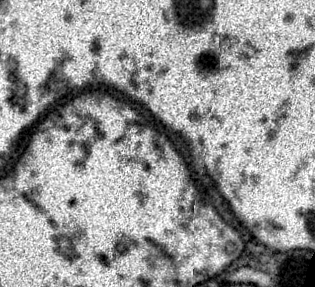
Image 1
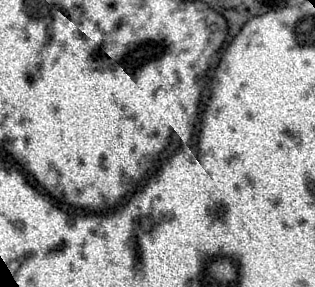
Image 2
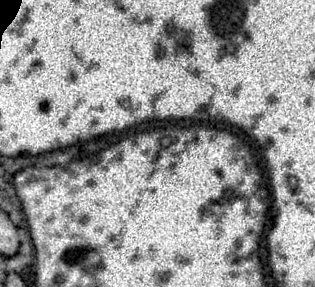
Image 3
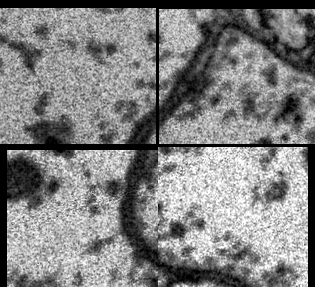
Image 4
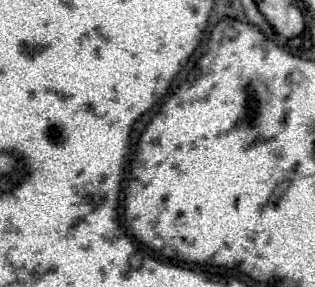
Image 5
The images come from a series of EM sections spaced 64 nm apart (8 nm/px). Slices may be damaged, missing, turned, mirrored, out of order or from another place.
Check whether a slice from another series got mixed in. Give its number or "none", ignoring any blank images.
none

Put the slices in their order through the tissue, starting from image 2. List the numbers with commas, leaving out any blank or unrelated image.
2, 5, 1, 4, 3

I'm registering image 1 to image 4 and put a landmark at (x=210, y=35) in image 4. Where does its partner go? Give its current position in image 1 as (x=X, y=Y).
(x=242, y=229)

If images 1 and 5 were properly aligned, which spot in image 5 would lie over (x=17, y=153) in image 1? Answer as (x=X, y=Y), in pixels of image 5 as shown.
(x=216, y=271)

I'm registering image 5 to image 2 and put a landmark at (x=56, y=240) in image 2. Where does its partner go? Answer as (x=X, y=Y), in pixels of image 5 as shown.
(x=130, y=280)

